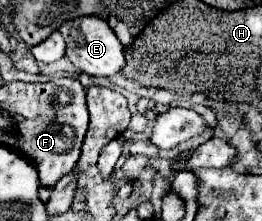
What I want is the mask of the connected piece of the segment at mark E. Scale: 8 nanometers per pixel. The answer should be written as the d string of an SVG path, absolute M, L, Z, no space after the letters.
M83 16L61 24L57 30L67 42L67 58L77 68L77 72L91 76L113 76L125 66L123 44L117 40L117 36L113 36L113 30L109 28L109 24L105 24L105 20L97 16Z

